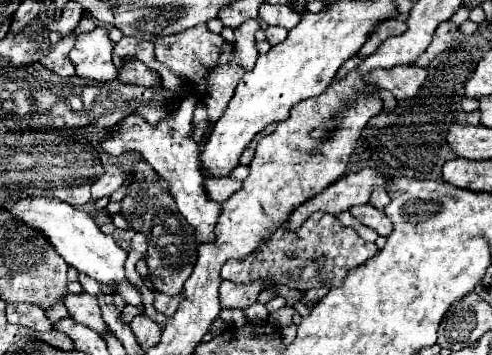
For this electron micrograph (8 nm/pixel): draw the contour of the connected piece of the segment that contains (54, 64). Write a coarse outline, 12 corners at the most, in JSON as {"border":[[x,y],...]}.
{"border":[[65,35],[41,59],[47,69],[63,77],[75,75],[69,51],[77,35]]}

